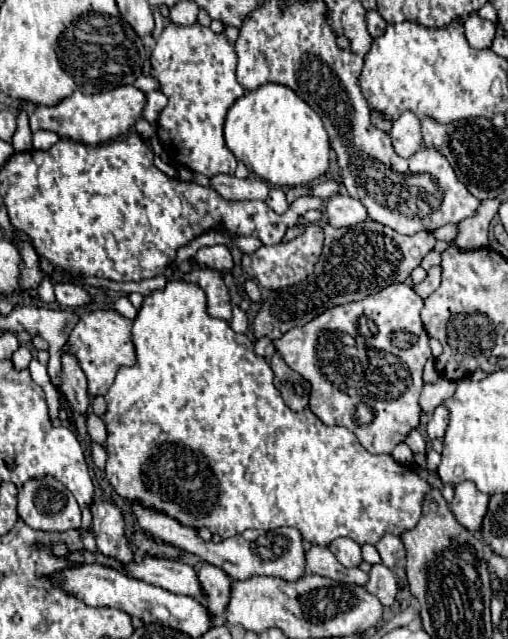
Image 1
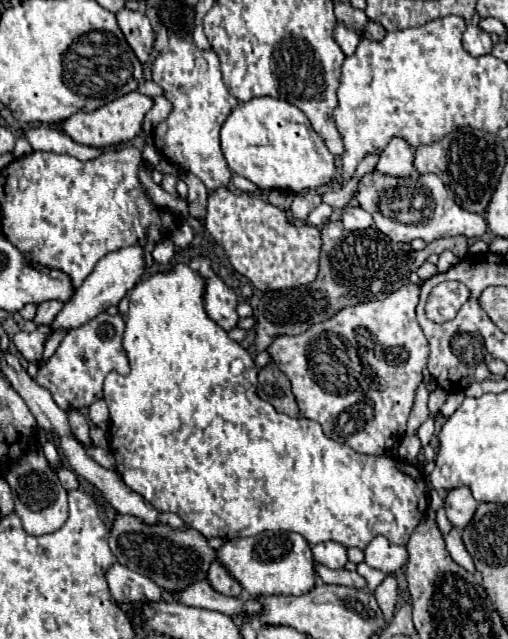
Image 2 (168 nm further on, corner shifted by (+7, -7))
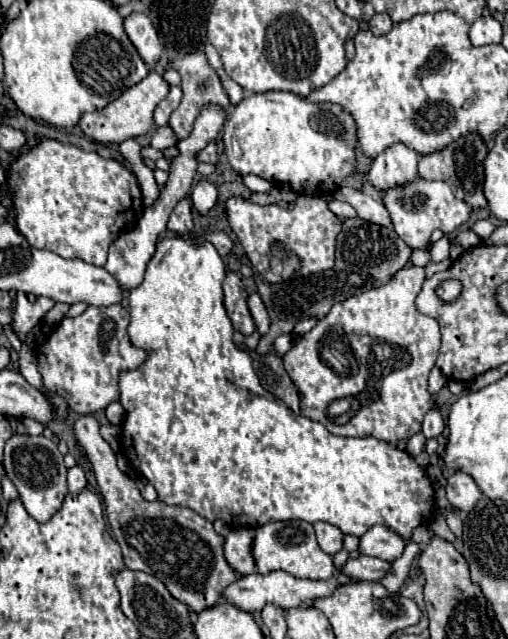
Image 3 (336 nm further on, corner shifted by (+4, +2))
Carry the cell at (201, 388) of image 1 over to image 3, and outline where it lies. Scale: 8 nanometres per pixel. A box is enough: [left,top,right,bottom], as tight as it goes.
[119,237,435,537]

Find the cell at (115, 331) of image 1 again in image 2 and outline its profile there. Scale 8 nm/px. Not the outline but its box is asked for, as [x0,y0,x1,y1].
[36,312,128,408]

